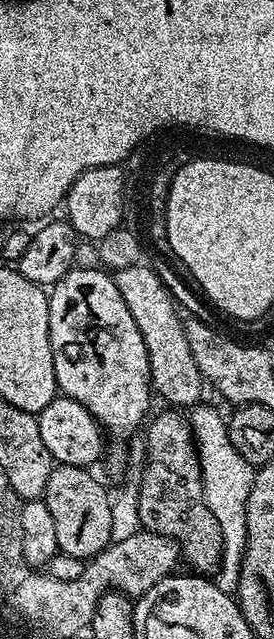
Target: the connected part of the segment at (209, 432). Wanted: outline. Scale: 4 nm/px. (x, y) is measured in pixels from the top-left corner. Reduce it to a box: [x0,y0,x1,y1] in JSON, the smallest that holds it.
[188,405,257,592]

